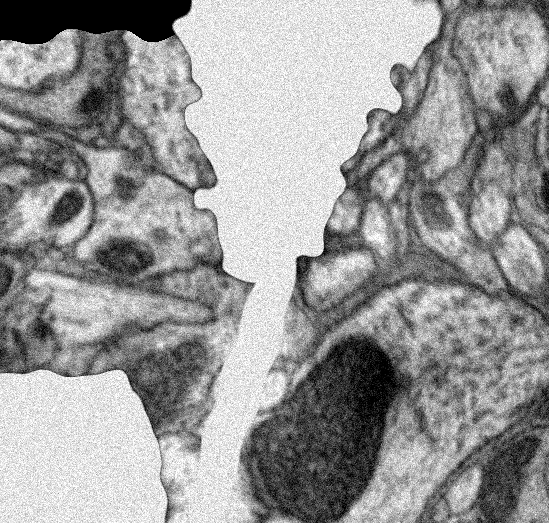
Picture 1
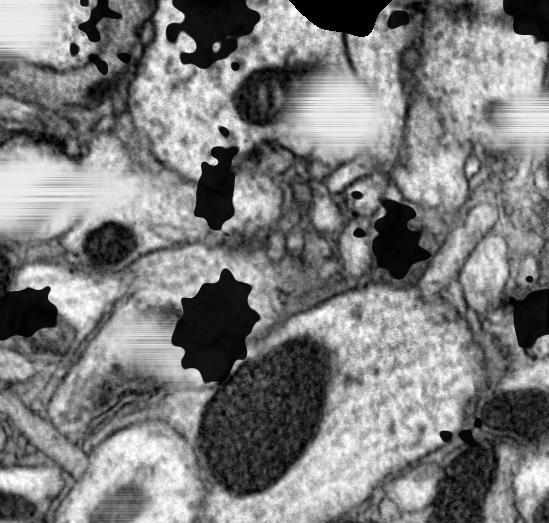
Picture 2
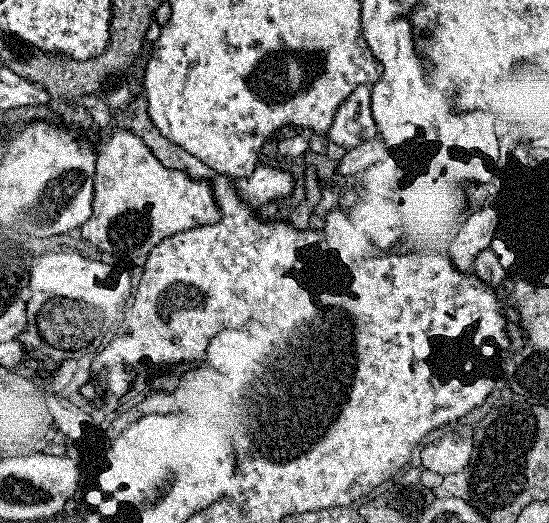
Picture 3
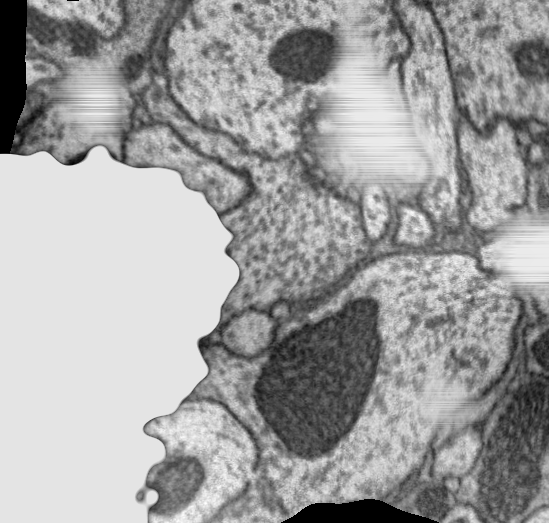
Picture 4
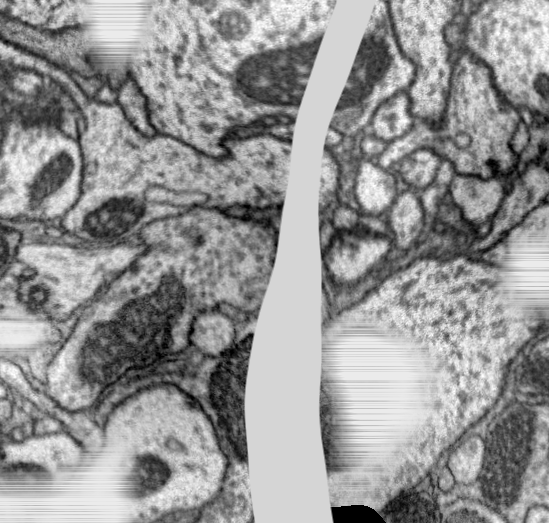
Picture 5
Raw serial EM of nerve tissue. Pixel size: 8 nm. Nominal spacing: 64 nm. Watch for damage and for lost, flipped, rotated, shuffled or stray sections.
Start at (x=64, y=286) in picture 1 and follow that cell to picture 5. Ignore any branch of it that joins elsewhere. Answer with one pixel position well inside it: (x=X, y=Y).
(x=72, y=275)

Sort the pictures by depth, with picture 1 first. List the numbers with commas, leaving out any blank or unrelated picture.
1, 5, 2, 3, 4

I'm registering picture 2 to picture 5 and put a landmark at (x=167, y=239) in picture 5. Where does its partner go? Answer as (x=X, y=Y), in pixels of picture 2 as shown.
(x=164, y=274)

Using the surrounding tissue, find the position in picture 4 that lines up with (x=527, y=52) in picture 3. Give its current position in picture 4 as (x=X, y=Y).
(x=537, y=38)

